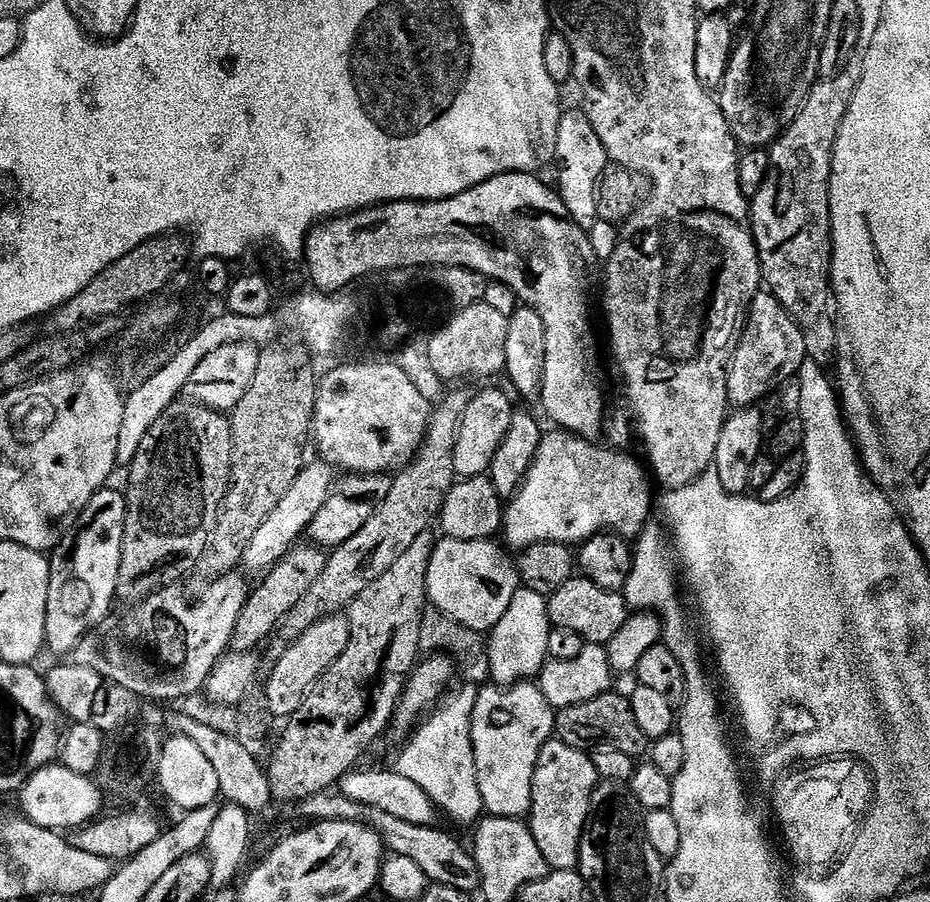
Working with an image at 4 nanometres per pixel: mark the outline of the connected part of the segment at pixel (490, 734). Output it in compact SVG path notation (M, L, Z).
M521 682L507 686L487 686L476 692L472 711L472 749L478 778L478 790L482 794L484 811L489 816L505 816L511 820L527 817L532 811L532 779L538 762L538 754L547 740L553 739L557 709L546 702L539 683Z

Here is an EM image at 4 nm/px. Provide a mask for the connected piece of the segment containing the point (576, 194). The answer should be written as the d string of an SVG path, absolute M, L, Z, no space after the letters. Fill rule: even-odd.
M565 111L561 115L554 164L555 167L560 167L556 172L555 183L558 185L560 201L568 211L569 220L585 230L592 229L598 223L596 187L600 184L604 169L609 167L610 161L598 134L594 134L594 126L590 126L590 118L586 118L583 111Z

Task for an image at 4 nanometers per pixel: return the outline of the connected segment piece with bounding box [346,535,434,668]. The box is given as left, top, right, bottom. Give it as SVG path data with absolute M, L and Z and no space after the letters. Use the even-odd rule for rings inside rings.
M422 535L412 543L412 547L405 550L396 559L394 566L386 570L362 594L358 594L356 601L348 605L348 628L352 636L347 643L352 652L368 652L364 648L364 640L368 636L376 636L380 644L388 644L388 660L376 660L376 664L404 664L404 668L415 668L418 663L418 649L420 647L420 620L426 611L426 589L424 587L424 573L428 570L428 559L432 557L433 541L428 541L427 535Z

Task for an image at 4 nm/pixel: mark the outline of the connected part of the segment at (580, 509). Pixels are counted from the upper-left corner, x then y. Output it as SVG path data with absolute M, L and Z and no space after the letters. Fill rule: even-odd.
M552 430L549 436L548 433L541 435L536 456L529 464L528 471L523 473L523 483L504 508L502 536L505 536L515 550L523 550L546 541L576 546L591 536L599 536L601 532L610 532L625 538L640 535L654 507L653 485L650 483L649 473L635 455L623 450L613 450L608 446L603 447L599 448L591 439L573 436L563 430Z

